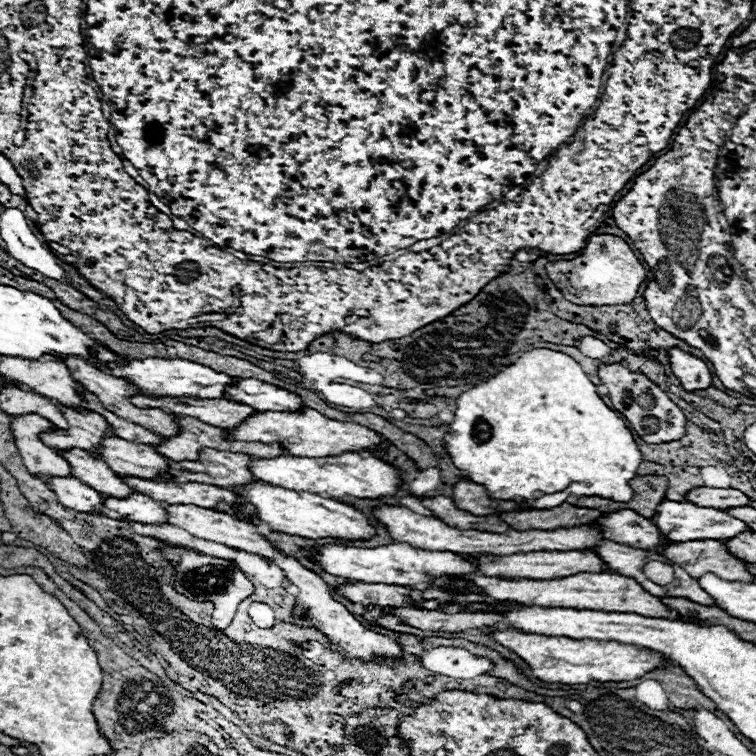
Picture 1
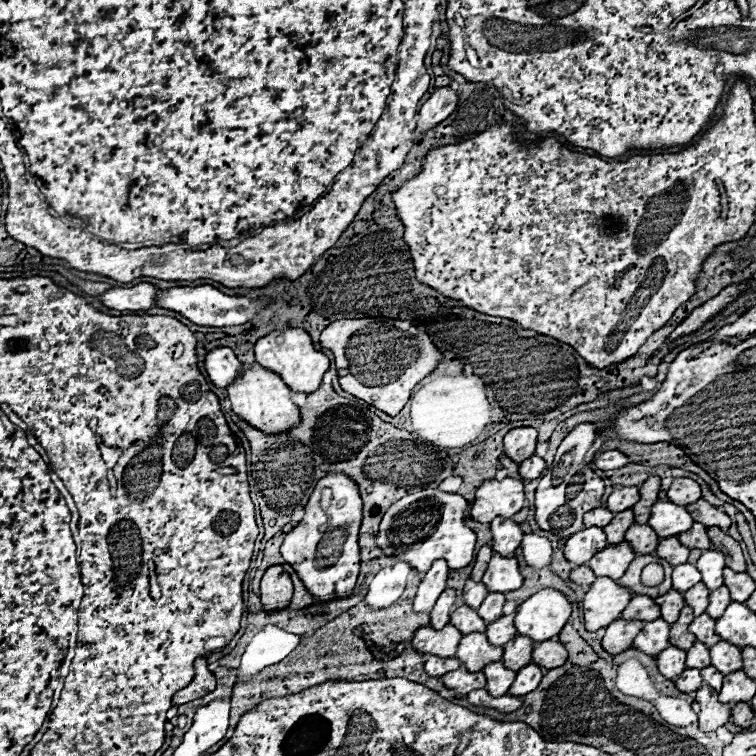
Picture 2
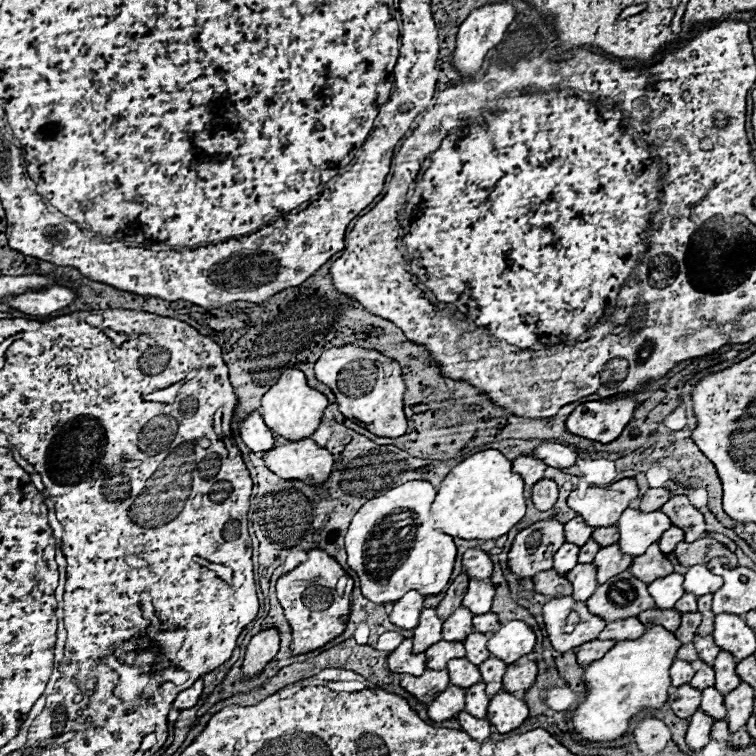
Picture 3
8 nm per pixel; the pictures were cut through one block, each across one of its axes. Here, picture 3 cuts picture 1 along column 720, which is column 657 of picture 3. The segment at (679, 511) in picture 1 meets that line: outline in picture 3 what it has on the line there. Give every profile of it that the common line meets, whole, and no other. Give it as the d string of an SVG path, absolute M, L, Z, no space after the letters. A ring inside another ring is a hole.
M634 508L624 510L620 516L620 522L616 524L620 540L620 552L630 554L630 556L640 556L646 552L646 548L654 542L660 540L660 534L672 526L668 522L668 516L662 514L660 510L656 512L638 512Z

